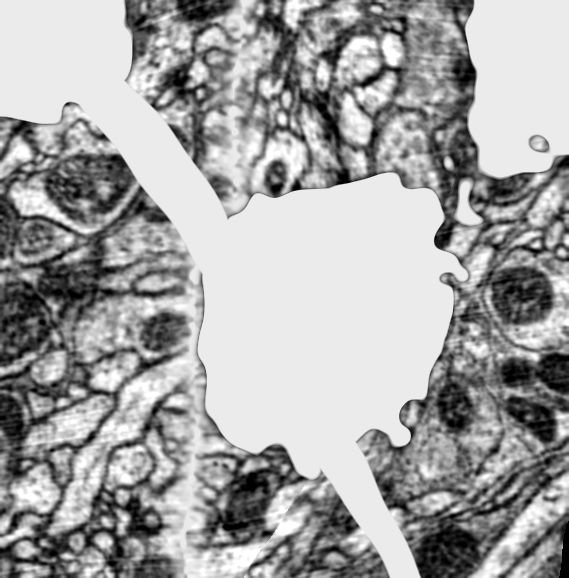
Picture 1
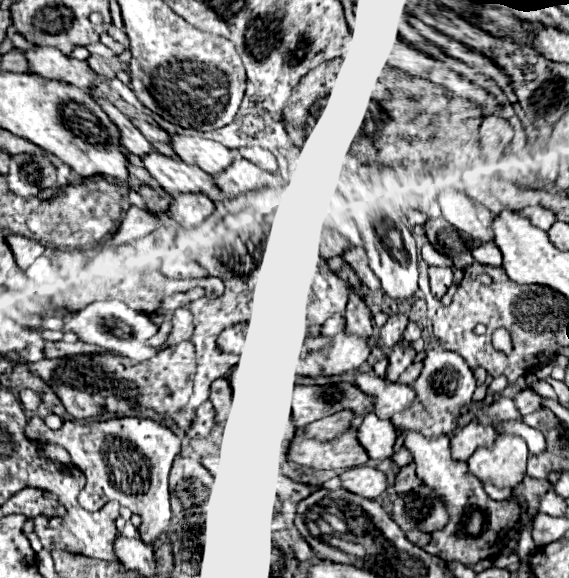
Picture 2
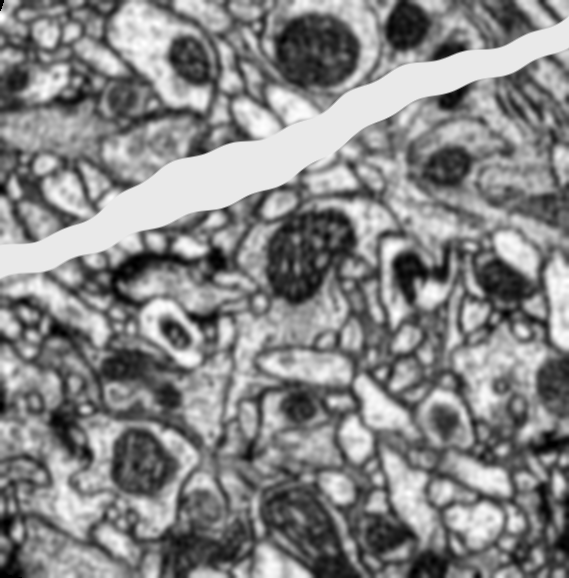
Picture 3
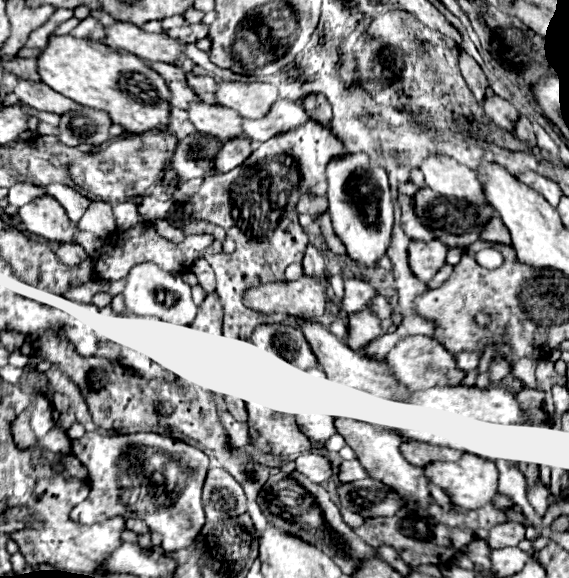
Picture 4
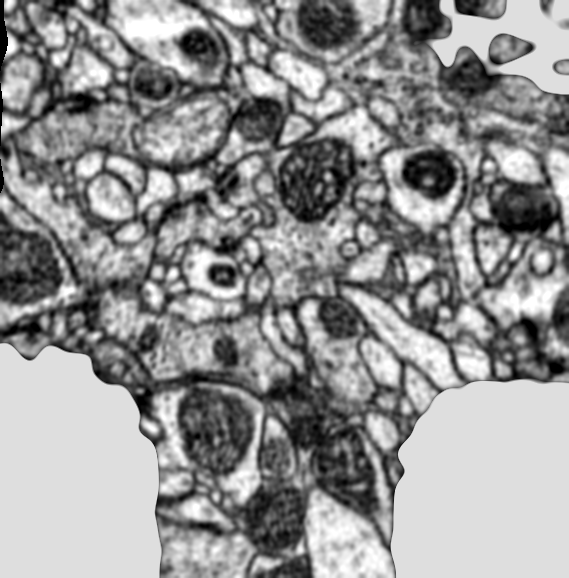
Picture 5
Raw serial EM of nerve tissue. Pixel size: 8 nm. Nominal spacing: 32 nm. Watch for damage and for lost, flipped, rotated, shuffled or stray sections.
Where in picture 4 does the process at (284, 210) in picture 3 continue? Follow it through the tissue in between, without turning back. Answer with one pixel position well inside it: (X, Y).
(235, 152)

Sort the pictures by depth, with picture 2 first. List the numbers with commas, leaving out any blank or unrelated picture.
2, 3, 4, 1, 5

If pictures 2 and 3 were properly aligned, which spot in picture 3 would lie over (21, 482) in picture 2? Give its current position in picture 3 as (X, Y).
(23, 450)

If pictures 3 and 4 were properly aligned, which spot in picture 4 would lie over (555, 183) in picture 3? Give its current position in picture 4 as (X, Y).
(473, 101)

